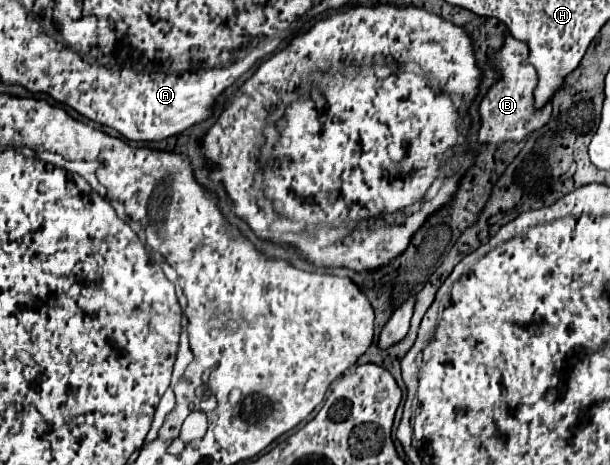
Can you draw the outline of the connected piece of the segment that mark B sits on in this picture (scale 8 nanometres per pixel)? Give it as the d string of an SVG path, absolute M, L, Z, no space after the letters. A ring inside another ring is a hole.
M507 34L503 50L493 58L493 64L501 70L503 78L497 82L489 94L481 100L479 112L481 112L481 130L479 130L479 140L481 142L501 142L501 140L523 140L527 134L533 130L545 126L551 118L551 104L547 104L543 110L533 108L533 88L537 86L537 72L533 70L531 64L525 64L529 54L527 44L511 38ZM511 136L513 138L505 138Z

